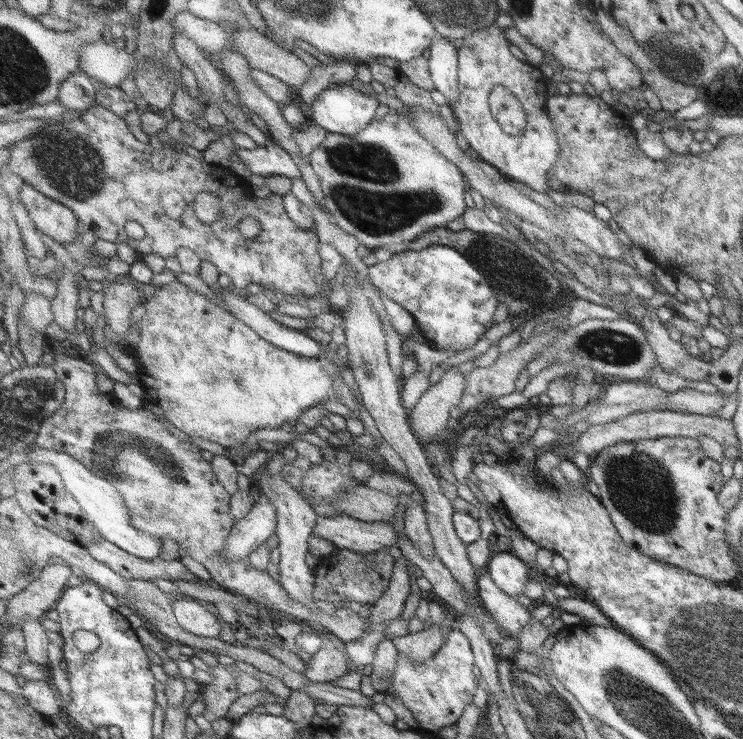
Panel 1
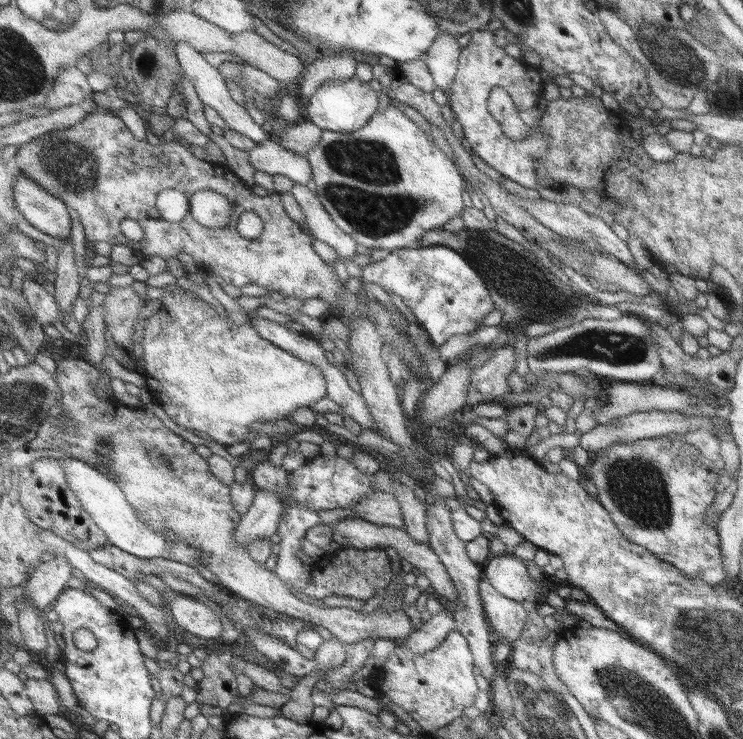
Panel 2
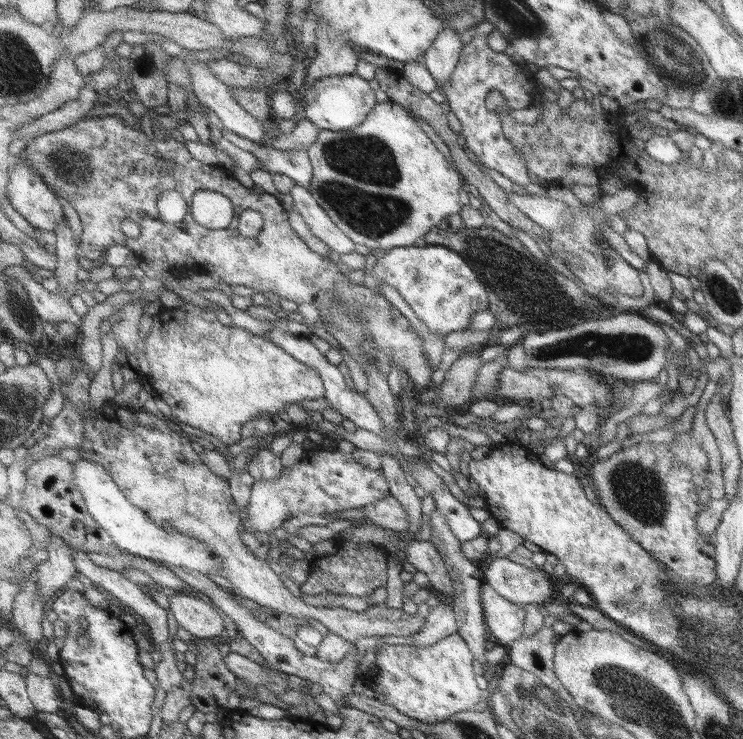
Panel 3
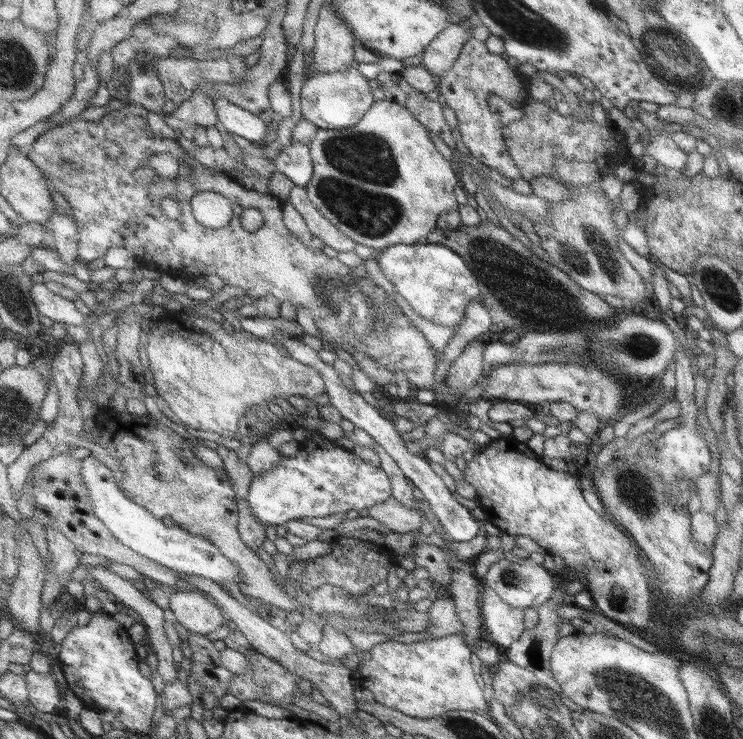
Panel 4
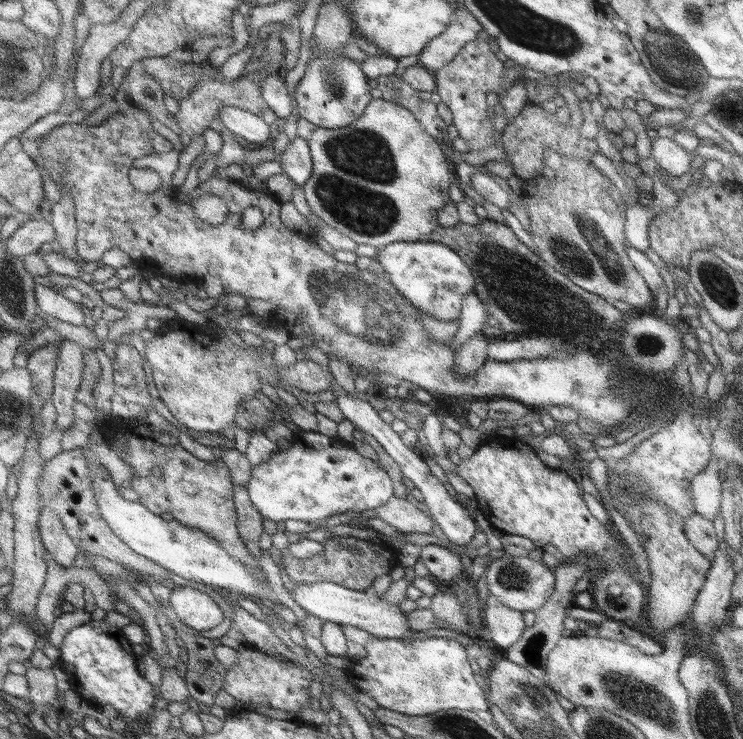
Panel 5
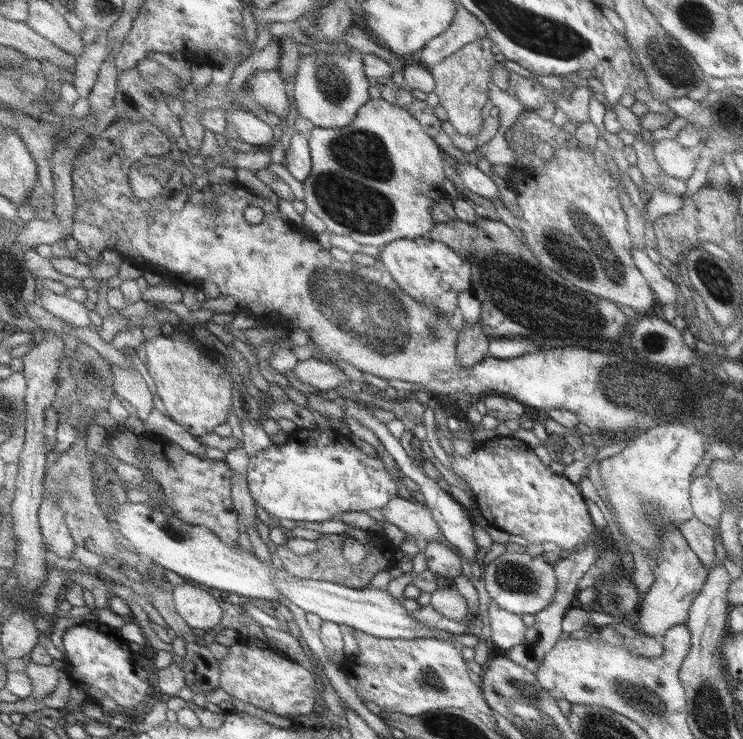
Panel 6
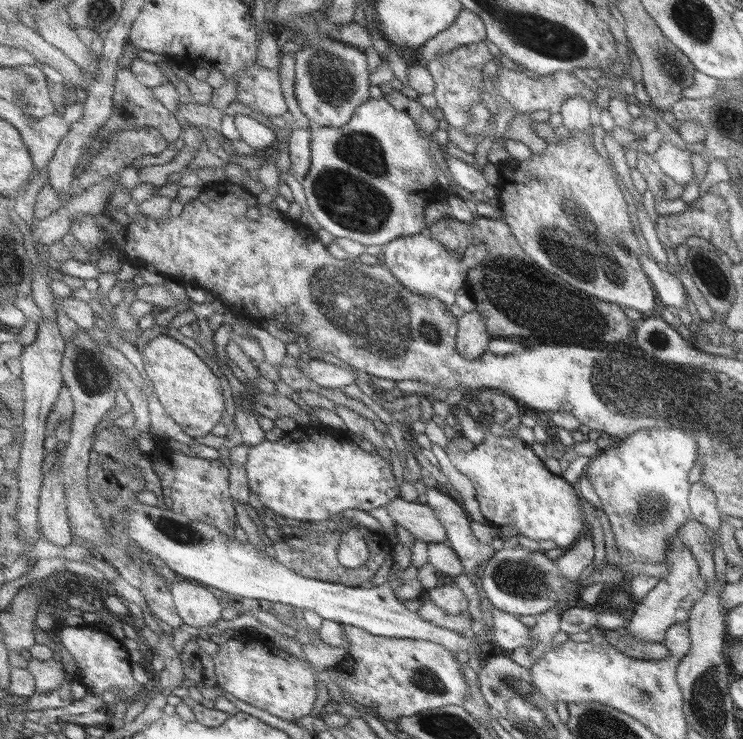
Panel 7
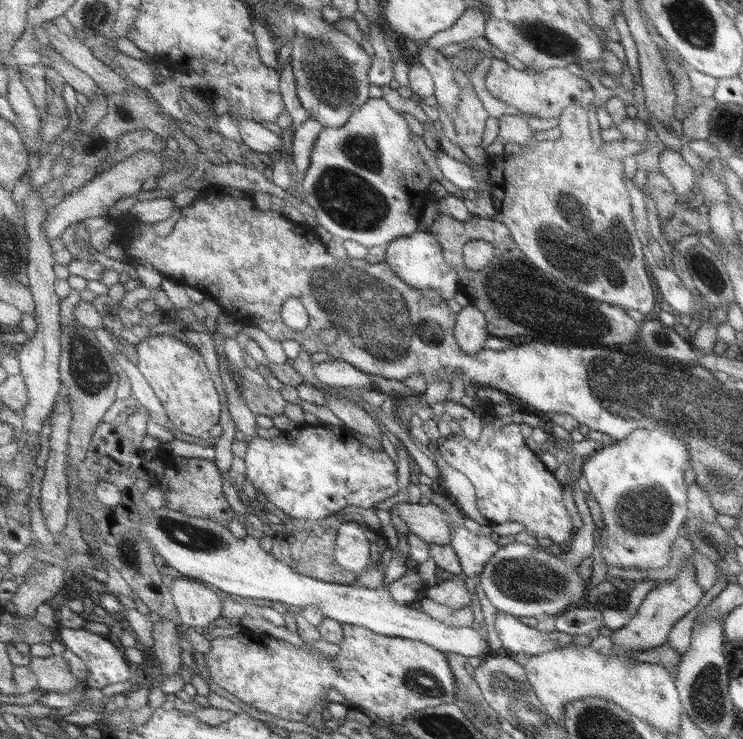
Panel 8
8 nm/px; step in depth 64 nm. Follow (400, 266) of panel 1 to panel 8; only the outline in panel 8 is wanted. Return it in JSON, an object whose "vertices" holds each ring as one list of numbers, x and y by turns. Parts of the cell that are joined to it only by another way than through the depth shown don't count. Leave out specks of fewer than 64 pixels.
{"vertices":[[415,232,394,240,387,246,382,259,415,290,435,290,445,301,455,299,459,292,459,272,447,264,440,240,430,232]]}

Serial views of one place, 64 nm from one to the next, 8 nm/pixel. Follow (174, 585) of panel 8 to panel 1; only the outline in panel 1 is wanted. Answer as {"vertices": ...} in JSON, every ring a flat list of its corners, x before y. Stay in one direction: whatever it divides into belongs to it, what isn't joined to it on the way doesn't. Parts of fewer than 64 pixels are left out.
{"vertices":[[182,597,176,601,174,616,184,630,196,636,218,638,221,634,219,618,213,612,209,612,205,606,201,606,199,602,193,602,193,598,185,600]]}

